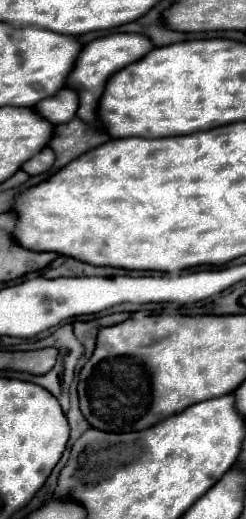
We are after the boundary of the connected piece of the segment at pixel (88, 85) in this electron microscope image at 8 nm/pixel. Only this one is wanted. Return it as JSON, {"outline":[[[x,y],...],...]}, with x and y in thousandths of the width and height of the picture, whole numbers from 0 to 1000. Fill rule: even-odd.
{"outline":[[[455,64],[455,67],[431,67],[431,71],[407,71],[407,75],[382,75],[382,79],[350,83],[333,91],[333,98],[317,102],[317,110],[309,110],[301,133],[268,148],[268,168],[309,175],[317,191],[325,191],[317,225],[407,249],[407,237],[398,237],[398,225],[390,225],[390,206],[398,206],[398,191],[423,175],[423,164],[431,164],[439,148],[455,141],[504,133],[512,125],[561,118],[569,110],[585,110],[618,94],[626,94],[618,79],[602,71],[553,67],[553,64]],[[293,164],[309,164],[309,168],[293,168]]]}

